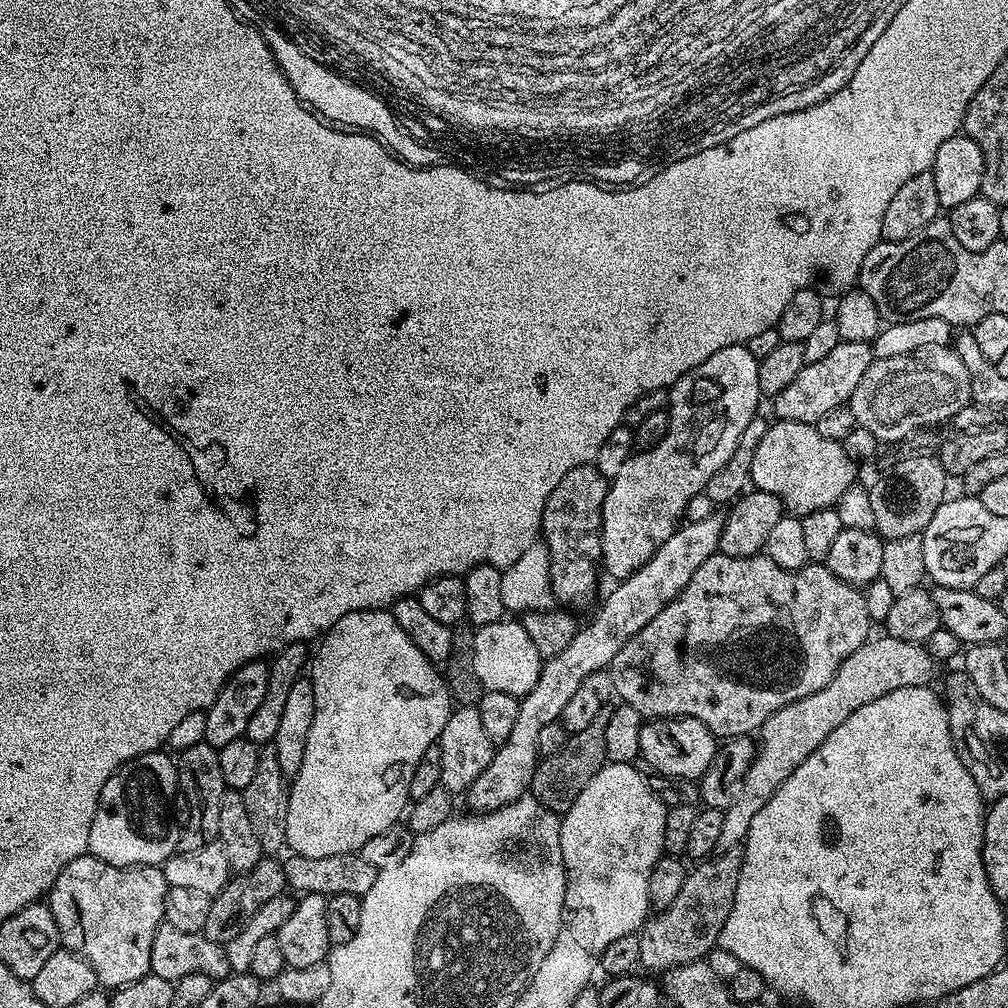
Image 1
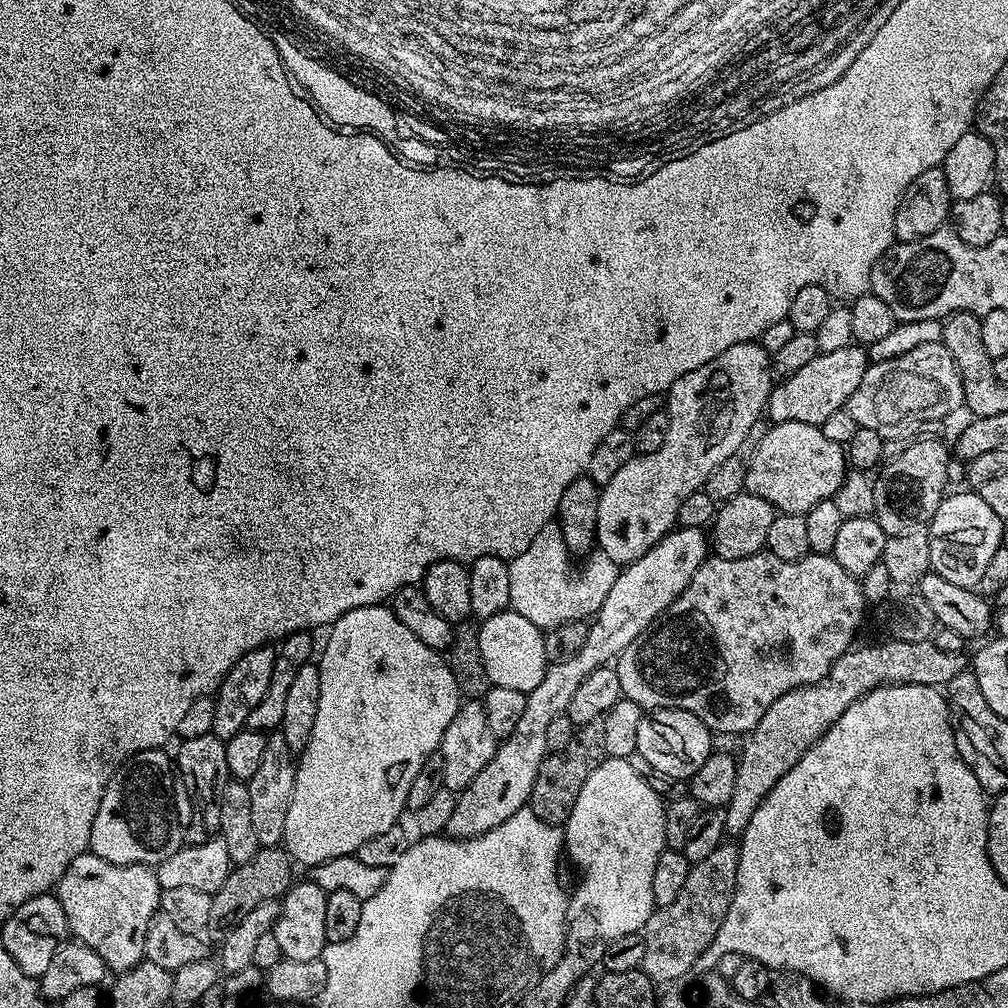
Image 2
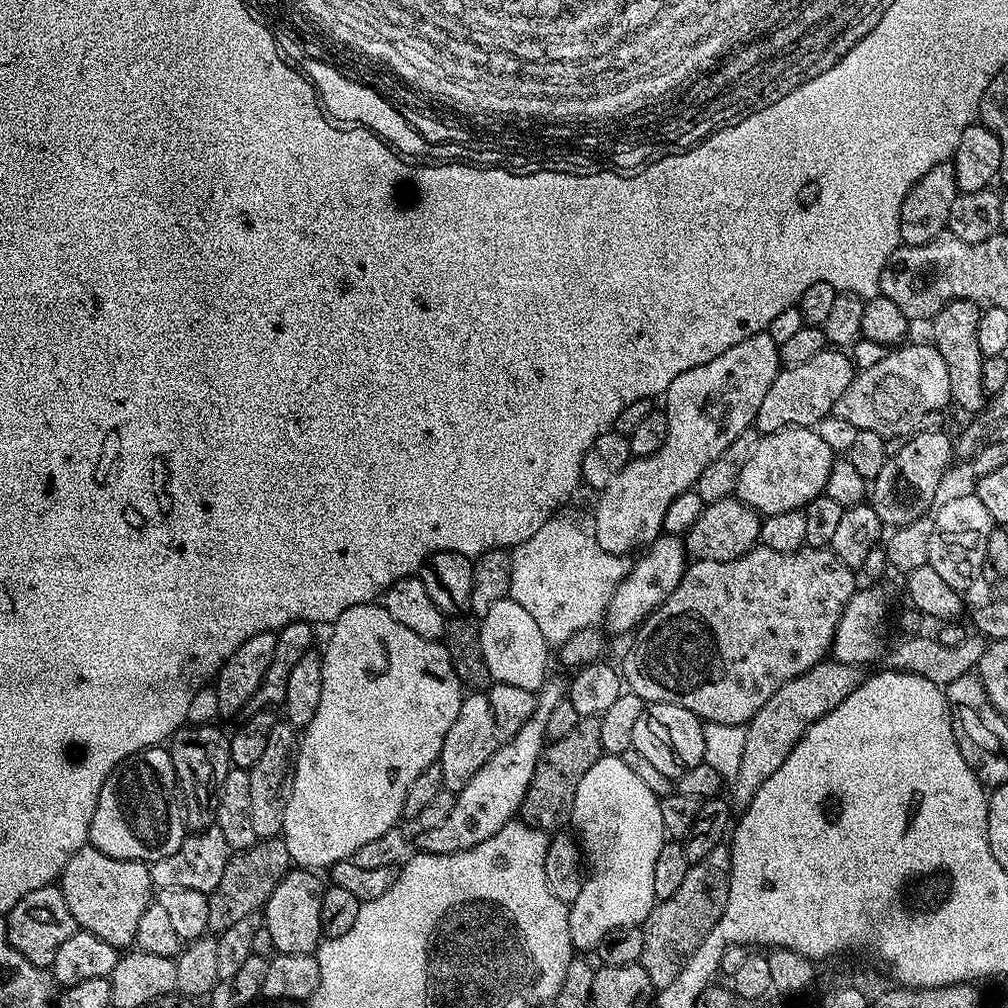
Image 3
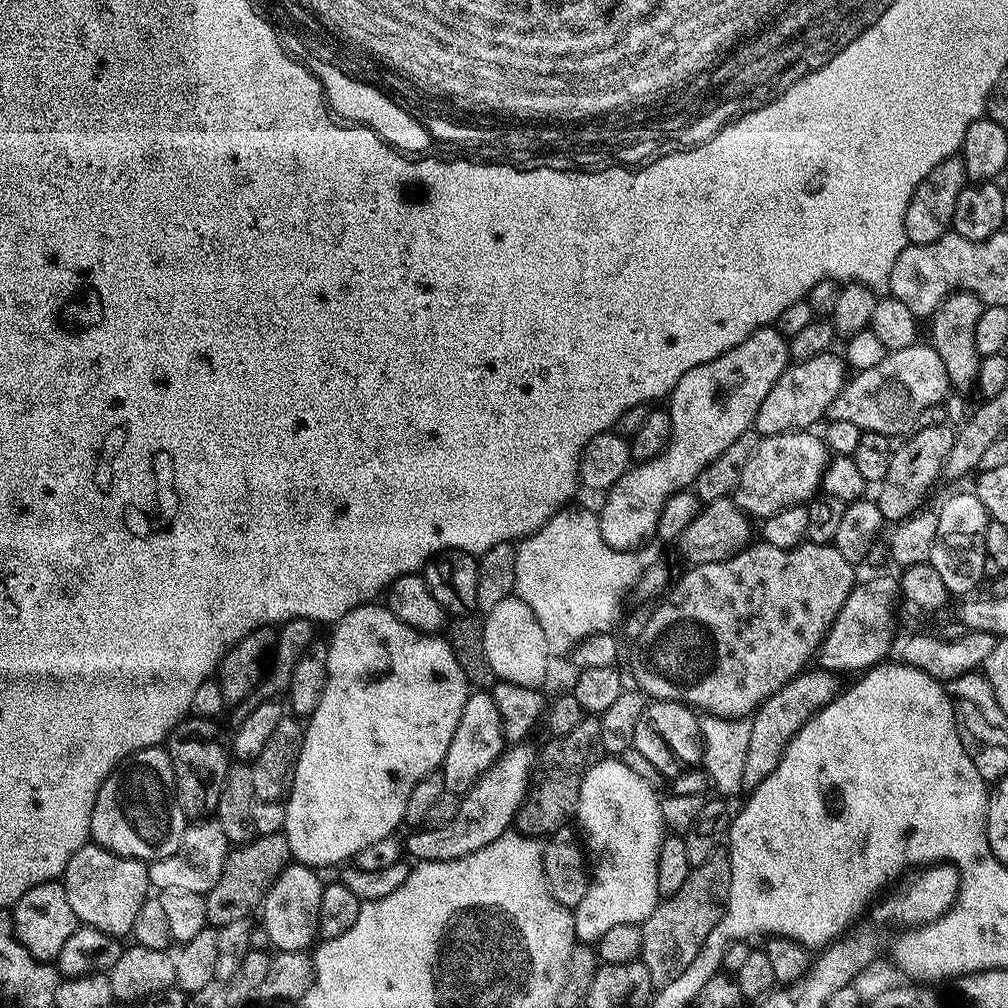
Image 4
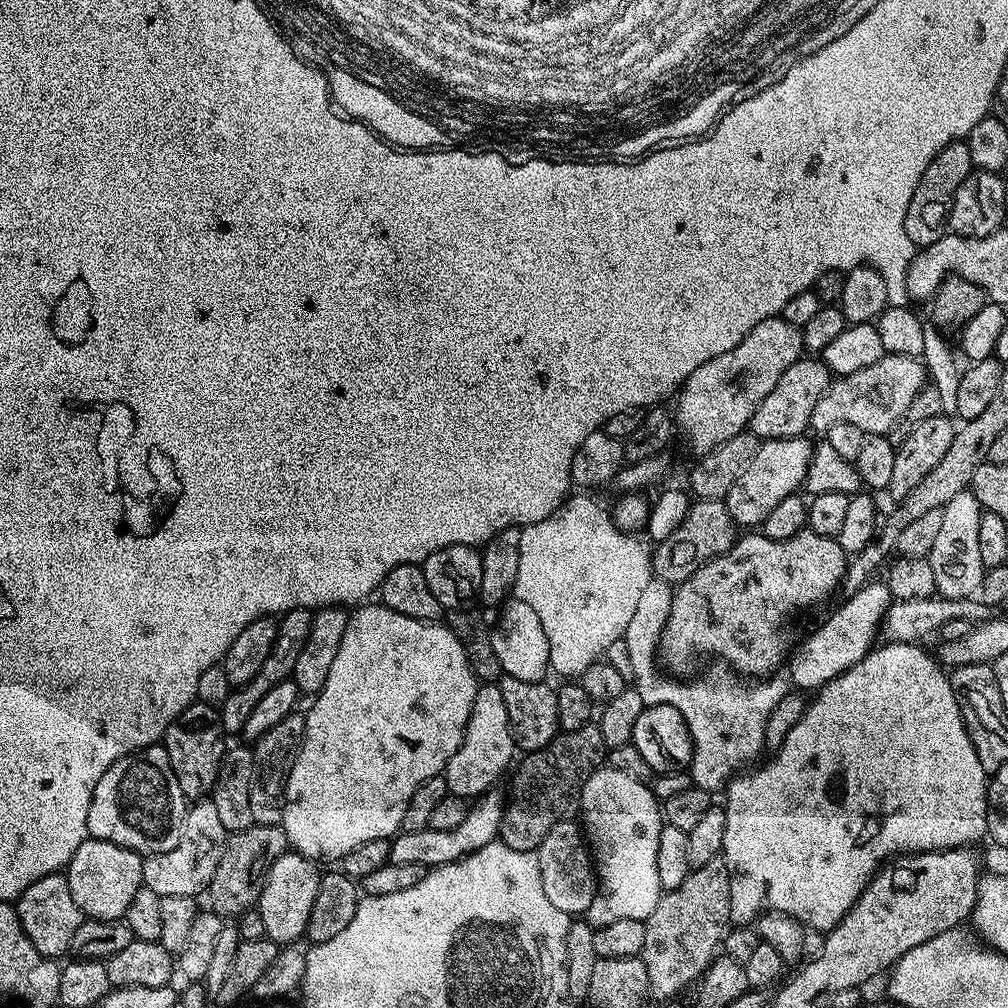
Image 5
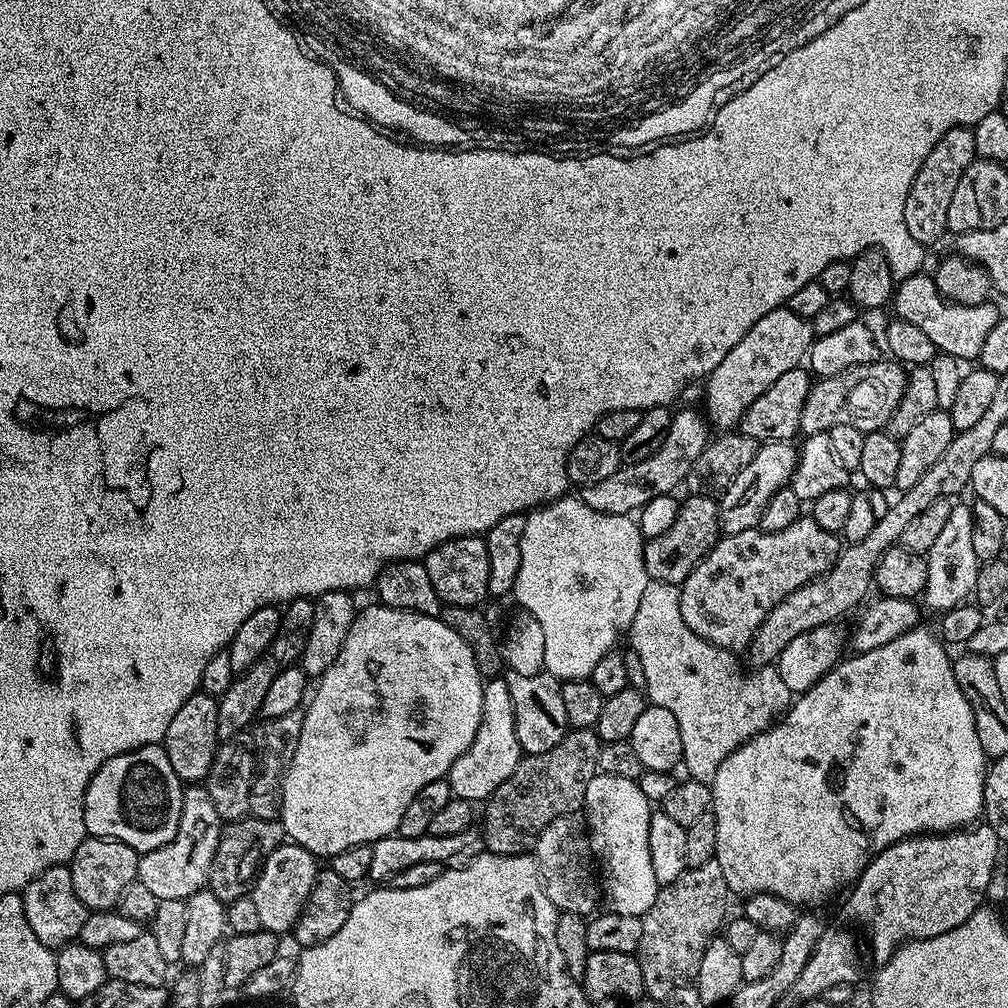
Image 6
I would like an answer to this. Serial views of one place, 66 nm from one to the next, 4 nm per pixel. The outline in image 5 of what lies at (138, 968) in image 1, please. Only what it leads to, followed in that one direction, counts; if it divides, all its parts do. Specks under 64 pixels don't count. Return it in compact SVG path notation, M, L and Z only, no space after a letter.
M84 840L66 869L70 894L85 917L94 920L124 920L130 902L144 883L145 857L109 840Z

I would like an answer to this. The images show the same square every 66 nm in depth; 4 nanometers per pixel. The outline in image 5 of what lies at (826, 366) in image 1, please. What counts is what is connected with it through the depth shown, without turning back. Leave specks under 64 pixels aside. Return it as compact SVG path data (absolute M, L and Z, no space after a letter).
M801 358L778 378L778 383L766 398L762 398L758 410L754 410L754 418L750 418L748 428L762 442L766 440L781 440L791 436L804 436L809 431L810 414L814 412L814 405L822 394L826 394L828 385L834 379L833 373L828 371L823 359Z

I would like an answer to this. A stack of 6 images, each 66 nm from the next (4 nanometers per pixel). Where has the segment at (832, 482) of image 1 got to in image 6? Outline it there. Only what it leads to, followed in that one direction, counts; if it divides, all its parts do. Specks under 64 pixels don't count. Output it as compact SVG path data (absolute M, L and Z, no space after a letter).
M782 440L764 442L757 447L750 466L746 466L746 470L742 470L742 474L738 474L738 478L734 478L734 482L730 482L728 489L719 497L720 530L723 535L742 534L742 530L757 527L774 494L789 487L798 455L797 449L792 447L791 443Z

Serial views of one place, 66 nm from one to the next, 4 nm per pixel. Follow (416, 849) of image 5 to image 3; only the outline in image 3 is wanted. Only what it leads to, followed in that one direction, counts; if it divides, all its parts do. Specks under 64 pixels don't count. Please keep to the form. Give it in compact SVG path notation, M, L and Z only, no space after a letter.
M549 679L540 688L536 698L536 709L530 714L530 722L522 726L518 734L512 736L507 742L501 743L486 766L466 782L462 791L456 793L456 805L450 810L450 818L442 822L442 826L429 828L414 844L420 852L430 854L454 854L462 850L470 850L486 838L494 838L502 826L513 823L517 819L521 806L526 798L526 790L532 785L534 770L538 766L540 756L546 747L548 740L546 724L554 708L566 698L566 688L558 681Z

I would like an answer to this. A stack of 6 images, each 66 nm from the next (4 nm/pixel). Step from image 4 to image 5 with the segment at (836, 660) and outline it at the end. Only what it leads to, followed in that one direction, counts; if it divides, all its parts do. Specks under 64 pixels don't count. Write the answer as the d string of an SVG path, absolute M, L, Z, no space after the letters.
M866 583L857 592L851 593L845 604L838 605L797 648L795 645L786 664L786 676L793 685L796 683L800 688L819 690L850 670L850 666L862 662L864 655L872 651L880 636L886 610L894 602L887 583L876 583Z

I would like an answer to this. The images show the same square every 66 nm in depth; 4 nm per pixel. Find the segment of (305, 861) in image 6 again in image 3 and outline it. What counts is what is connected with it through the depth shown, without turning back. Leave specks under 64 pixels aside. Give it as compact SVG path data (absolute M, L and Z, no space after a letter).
M290 870L274 886L274 894L264 903L262 924L268 928L273 938L273 946L277 953L312 954L322 943L320 931L320 911L325 885L315 871Z

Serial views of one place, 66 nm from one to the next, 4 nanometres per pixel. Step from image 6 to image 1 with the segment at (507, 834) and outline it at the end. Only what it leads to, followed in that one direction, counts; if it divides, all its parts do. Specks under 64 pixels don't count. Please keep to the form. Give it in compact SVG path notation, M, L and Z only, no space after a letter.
M600 711L586 730L569 735L565 745L556 754L543 758L537 763L532 775L530 795L544 808L549 808L557 814L568 812L570 806L578 798L578 794L586 790L590 778L594 778L594 774L598 774L604 768L608 760L606 754L607 721L608 712Z

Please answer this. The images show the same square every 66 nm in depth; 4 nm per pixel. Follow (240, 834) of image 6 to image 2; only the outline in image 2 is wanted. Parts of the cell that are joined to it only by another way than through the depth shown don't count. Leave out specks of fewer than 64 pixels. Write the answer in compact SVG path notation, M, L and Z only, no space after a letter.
M280 846L261 848L254 854L254 858L250 858L250 862L235 865L232 873L226 878L226 882L222 882L220 889L212 893L208 928L212 930L232 928L238 922L242 922L242 918L246 918L246 914L250 914L254 906L283 897L294 883L292 868L294 869L292 857Z

